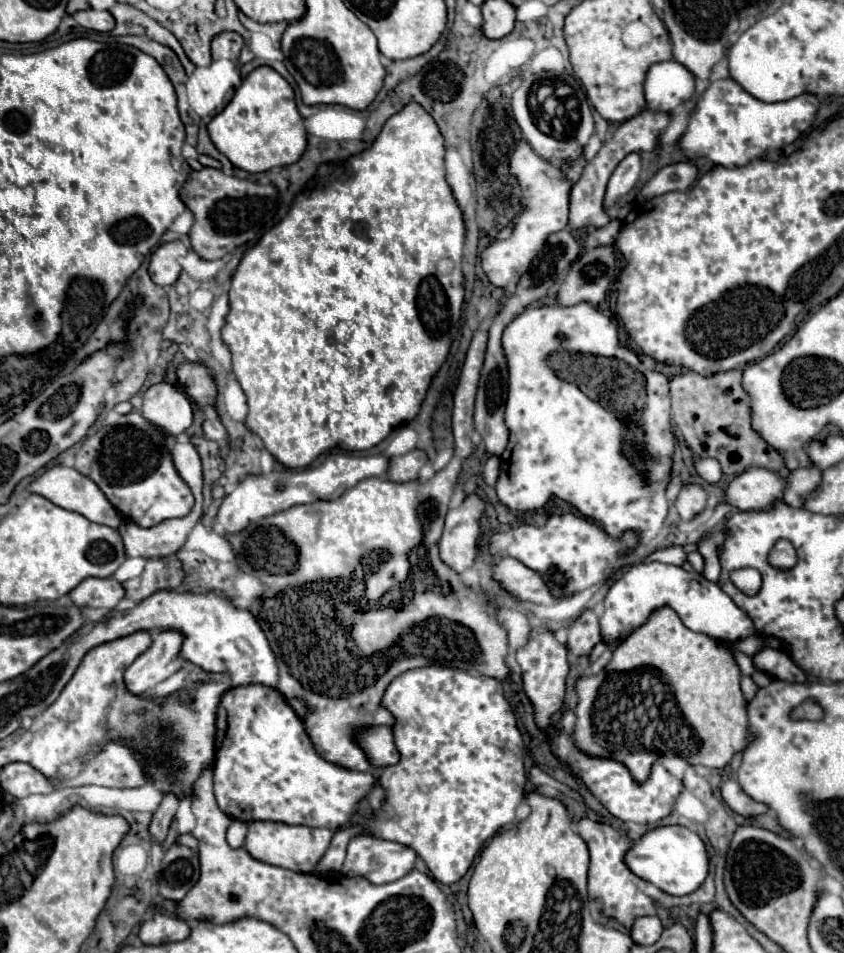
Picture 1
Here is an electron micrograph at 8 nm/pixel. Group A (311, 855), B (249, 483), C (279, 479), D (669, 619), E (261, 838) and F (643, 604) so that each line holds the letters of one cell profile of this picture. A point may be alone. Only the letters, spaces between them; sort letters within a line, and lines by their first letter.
A E
B C
D
F

